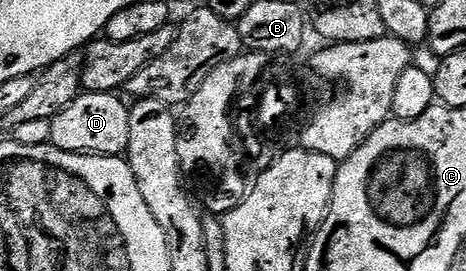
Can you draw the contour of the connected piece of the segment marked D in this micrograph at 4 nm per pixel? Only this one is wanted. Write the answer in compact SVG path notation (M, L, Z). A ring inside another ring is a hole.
M83 92L50 122L52 135L49 144L55 149L63 149L69 153L88 153L99 157L125 154L130 130L130 105L122 102L118 96L117 92Z

